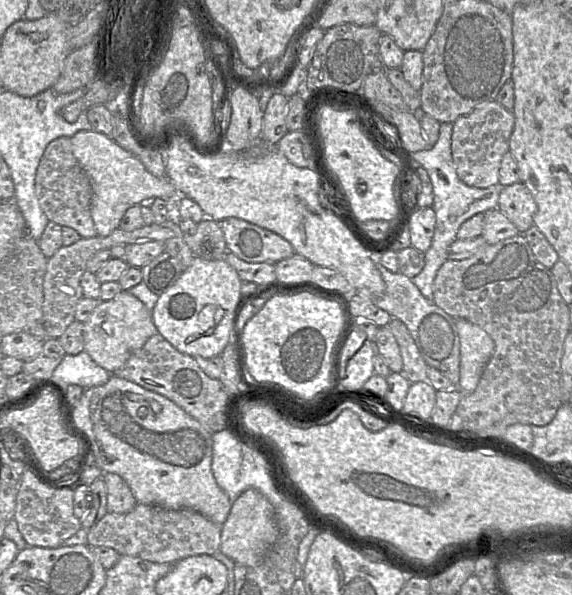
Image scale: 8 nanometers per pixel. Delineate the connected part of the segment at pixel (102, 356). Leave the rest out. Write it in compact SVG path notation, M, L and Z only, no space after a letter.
M124 290L113 299L100 302L83 323L84 350L99 366L113 373L156 333L152 312L137 297Z

